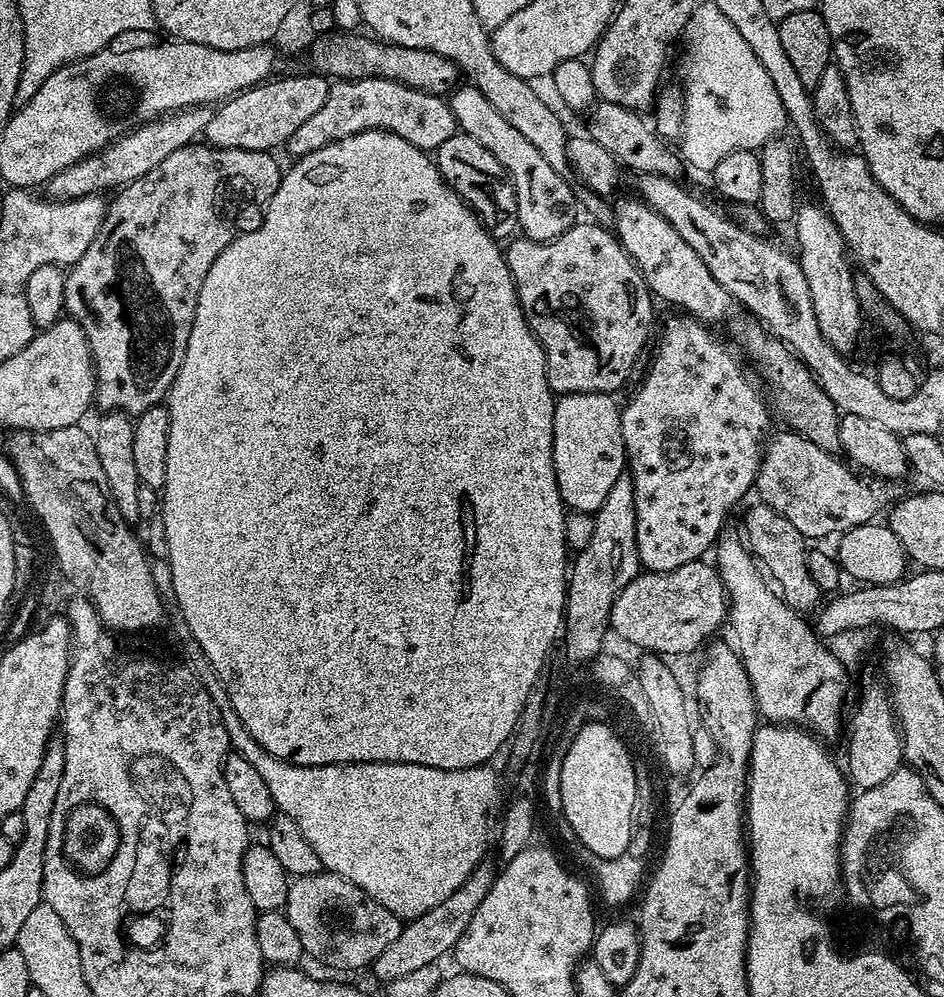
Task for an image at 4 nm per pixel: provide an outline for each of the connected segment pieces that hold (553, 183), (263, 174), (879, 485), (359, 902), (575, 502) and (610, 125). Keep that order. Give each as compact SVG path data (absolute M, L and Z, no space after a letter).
M465 83L457 87L451 93L450 103L452 113L456 119L456 127L459 131L465 132L470 138L475 138L502 162L509 176L512 177L512 184L516 187L516 201L518 202L518 228L529 240L547 242L566 234L573 224L577 223L576 204L578 208L578 196L572 193L570 185L564 181L565 177L490 102L486 102L486 94L479 92L473 84Z
M193 142L174 150L170 158L158 162L150 174L142 174L134 182L123 185L115 193L116 196L107 205L104 221L90 246L86 246L86 254L78 258L78 262L67 269L64 285L64 311L71 319L76 320L84 328L88 345L92 351L92 365L96 368L96 395L97 405L101 404L104 410L123 410L135 418L146 410L157 407L167 397L172 389L174 378L186 358L186 346L190 338L190 330L194 322L194 314L198 306L198 294L202 290L202 282L206 282L206 274L210 266L214 266L214 258L234 242L244 232L254 230L264 221L264 209L267 208L270 198L274 198L274 190L278 190L282 167L275 160L271 151L255 152L249 148L213 148L207 142Z
M780 430L774 436L767 441L760 457L754 492L760 495L757 496L759 503L782 514L782 518L786 518L809 541L820 540L823 536L835 537L873 523L880 511L881 515L896 503L897 485L893 481L869 478L851 467L846 468L835 455L814 446L797 432Z
M327 870L315 872L312 876L298 876L289 883L288 901L284 904L283 913L287 916L290 926L298 934L298 942L302 942L305 953L313 956L320 964L328 968L341 968L344 972L352 972L355 968L367 969L398 938L402 927L399 916L394 915L386 906L382 906L370 894L366 894L354 882L342 878Z
M579 392L560 396L556 401L554 430L552 431L554 474L565 509L572 512L594 514L600 509L602 502L606 502L606 494L610 494L614 482L618 482L618 478L625 475L626 457L620 421L622 408L619 403L616 405L612 400L615 399L607 392Z
M600 100L587 113L587 116L587 135L596 139L598 146L610 150L610 154L614 154L616 163L620 165L621 169L628 171L629 168L632 174L662 174L671 180L679 181L681 179L681 153L679 151L671 152L668 149L671 147L663 137L657 135L655 127L649 121L647 124L643 120L645 117L641 113L633 112L631 108L626 106L618 106L614 102Z

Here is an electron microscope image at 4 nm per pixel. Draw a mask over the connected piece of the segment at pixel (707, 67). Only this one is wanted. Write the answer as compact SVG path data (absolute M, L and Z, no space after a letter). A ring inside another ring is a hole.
M701 2L694 10L688 23L686 40L687 36L689 48L688 53L684 56L684 84L682 83L684 94L684 130L682 133L684 148L682 147L682 156L687 163L689 160L698 171L708 174L711 173L714 166L718 166L718 162L722 162L722 158L726 158L726 154L734 154L734 150L746 150L747 152L759 150L768 141L777 139L783 133L780 131L788 124L788 115L782 106L782 98L778 98L778 90L774 90L774 82L770 82L770 74L766 74L766 69L762 67L762 62L758 62L754 50L750 50L749 44L742 39L742 34L738 34L734 22L730 22L730 18L726 18L726 14L722 14L722 10L718 10L718 6L714 6L710 2Z

